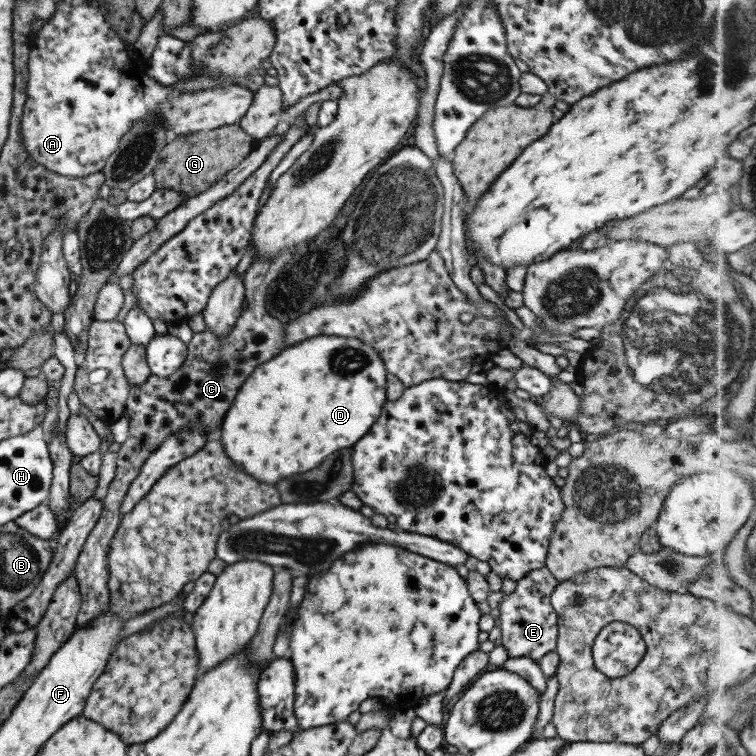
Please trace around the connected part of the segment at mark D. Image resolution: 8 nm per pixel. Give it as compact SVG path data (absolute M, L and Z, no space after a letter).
M319 335L293 343L281 349L281 352L272 356L263 364L259 364L239 386L238 392L235 394L229 409L227 409L219 424L221 446L223 446L226 455L240 469L243 469L243 472L246 472L259 482L269 482L269 485L273 485L273 482L276 483L281 478L287 478L287 476L293 476L293 474L299 474L299 472L307 472L315 468L327 454L331 454L331 452L335 452L339 448L351 448L367 434L375 419L382 412L383 405L387 402L385 374L387 373L385 368L383 368L383 361L379 358L379 353L374 348L363 344L362 340L357 340L353 337Z

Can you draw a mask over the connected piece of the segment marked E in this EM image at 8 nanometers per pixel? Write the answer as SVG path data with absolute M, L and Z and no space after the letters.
M538 568L515 582L514 590L503 595L498 605L501 645L507 651L508 658L526 656L538 661L546 652L556 650L556 636L558 633L556 612L550 605L550 594L559 581L547 570Z

